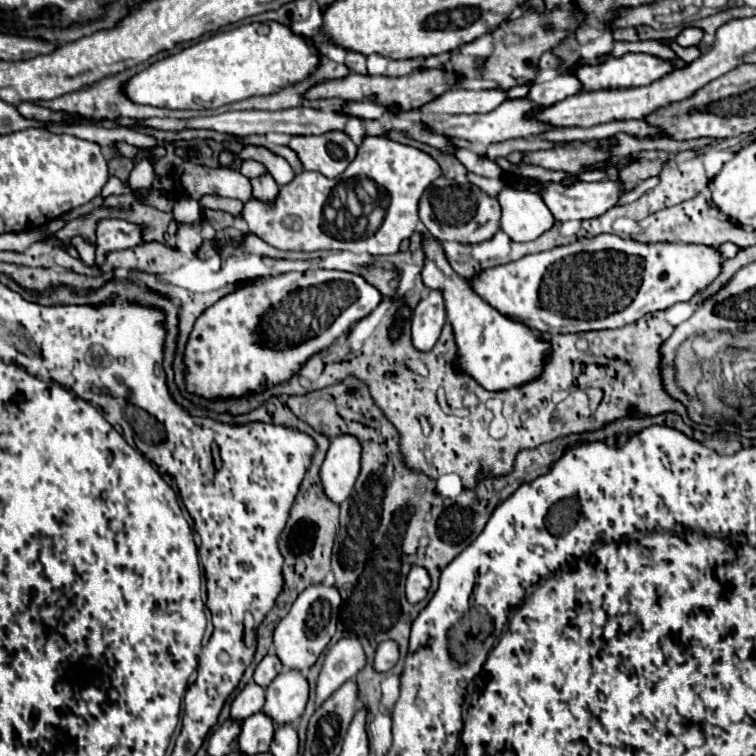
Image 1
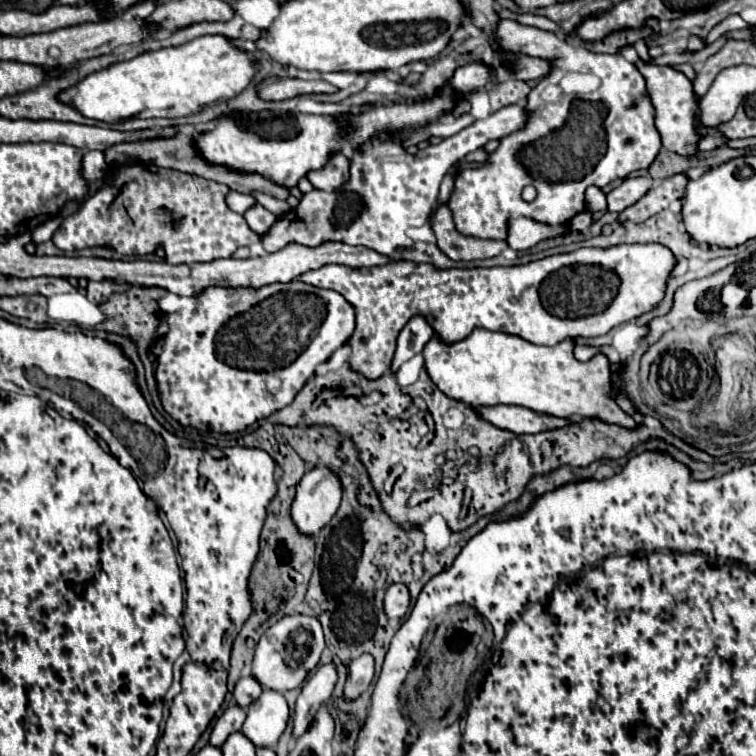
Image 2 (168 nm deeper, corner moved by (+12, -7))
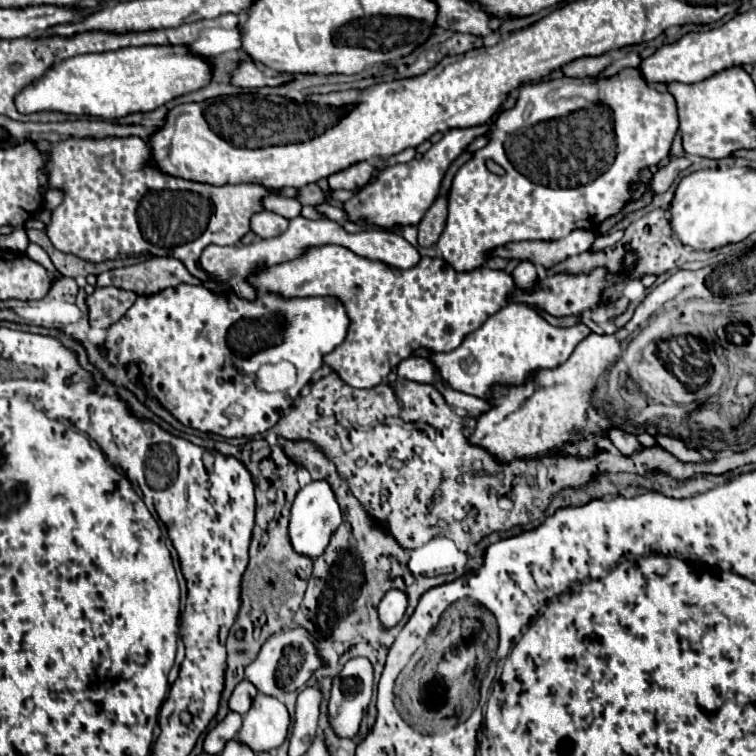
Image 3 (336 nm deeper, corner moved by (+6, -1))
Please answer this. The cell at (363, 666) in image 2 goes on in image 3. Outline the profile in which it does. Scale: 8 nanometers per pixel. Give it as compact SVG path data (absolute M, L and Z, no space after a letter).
M366 657L350 659L340 675L334 677L328 713L338 735L354 737L358 733L362 711L372 699L372 687L374 669Z

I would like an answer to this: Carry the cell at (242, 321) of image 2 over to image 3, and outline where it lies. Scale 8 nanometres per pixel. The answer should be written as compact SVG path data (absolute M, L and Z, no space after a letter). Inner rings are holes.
M180 283L176 287L168 287L160 293L154 293L154 295L140 295L136 299L136 303L126 311L126 315L114 323L108 331L106 331L106 347L114 351L116 359L120 363L132 363L132 367L140 369L142 375L148 375L150 377L150 387L154 391L154 397L186 427L194 427L198 431L204 431L204 433L216 433L216 435L222 435L222 437L250 437L250 435L256 435L256 433L264 433L266 429L270 429L282 415L284 411L288 411L300 389L304 385L308 385L308 381L312 379L312 375L322 367L322 359L324 355L332 353L344 339L346 339L346 333L348 333L348 327L350 327L350 317L346 313L346 307L340 299L336 297L292 297L292 299L286 299L278 293L264 293L264 295L258 295L254 301L248 301L248 299L242 299L238 297L236 293L228 293L228 291L222 291L222 293L216 293L212 289L208 289L206 285L188 285L188 283ZM278 361L290 361L296 365L298 369L298 381L292 389L284 391L284 393L264 393L256 387L256 371L260 365L264 363L278 363Z

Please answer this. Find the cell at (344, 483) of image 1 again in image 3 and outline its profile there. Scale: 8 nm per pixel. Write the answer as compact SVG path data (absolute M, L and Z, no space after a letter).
M326 481L308 483L304 489L298 491L290 513L290 541L294 551L312 559L322 555L330 541L330 533L334 533L340 523L342 523L342 511L332 487Z

